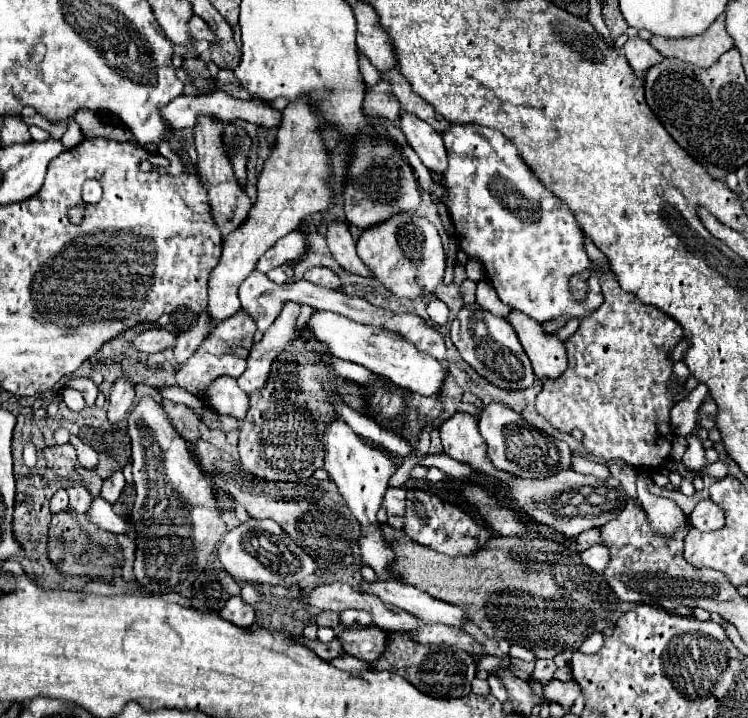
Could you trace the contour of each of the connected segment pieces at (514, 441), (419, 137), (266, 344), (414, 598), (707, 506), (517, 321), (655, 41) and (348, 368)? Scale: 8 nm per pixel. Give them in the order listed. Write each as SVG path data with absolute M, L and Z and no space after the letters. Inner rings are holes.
M490 403L488 407L484 407L478 421L480 433L488 445L488 459L490 463L494 463L496 469L508 471L524 479L546 479L550 475L556 475L558 471L570 469L570 447L564 441L558 441L552 435L546 435L544 431L526 423L516 411L512 411L504 403Z
M402 113L400 129L404 131L408 143L418 153L422 163L436 175L442 177L442 171L446 171L446 147L438 131L434 131L426 121L418 119L416 115Z
M284 303L282 311L278 313L274 325L264 333L260 343L254 343L248 355L248 367L246 371L238 377L238 385L242 391L248 395L254 391L260 391L262 387L268 385L272 365L276 357L292 345L294 349L304 349L306 341L300 337L296 319L300 313L298 303Z
M362 579L360 589L368 595L376 595L378 599L396 605L404 611L410 611L412 615L428 621L428 623L444 623L450 627L460 627L464 617L464 611L460 607L448 605L444 601L438 601L430 597L428 593L416 589L414 585L402 583L402 581L366 581Z
M704 499L694 507L688 519L690 519L690 525L700 531L714 531L724 525L724 511L710 499Z
M512 309L506 317L514 331L518 333L518 339L526 351L526 355L532 361L532 369L538 379L556 379L566 369L566 351L564 343L546 333L542 325L534 323L528 315L522 315L520 311Z
M720 15L704 33L690 39L668 39L652 37L650 45L664 57L676 57L680 61L692 63L694 67L710 67L718 57L732 49L732 39L724 29L724 15Z
M324 353L324 361L330 369L334 369L340 377L346 377L346 379L352 379L356 383L368 383L372 379L372 373L366 371L366 367L358 365L358 363L350 363L350 361L342 361L342 359L336 359L332 357L330 353Z

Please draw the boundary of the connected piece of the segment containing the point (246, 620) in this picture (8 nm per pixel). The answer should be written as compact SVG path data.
M240 595L230 597L218 611L218 615L240 627L250 627L254 623L254 607L248 605Z

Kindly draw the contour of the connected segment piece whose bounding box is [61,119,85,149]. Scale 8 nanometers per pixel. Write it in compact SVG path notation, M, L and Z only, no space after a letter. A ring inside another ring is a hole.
M70 119L68 123L68 128L63 134L61 140L66 149L71 149L84 140L80 126L76 123L74 119Z

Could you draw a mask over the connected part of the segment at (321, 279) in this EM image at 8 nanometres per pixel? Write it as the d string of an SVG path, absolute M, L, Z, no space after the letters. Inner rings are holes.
M316 267L316 269L306 271L306 273L304 273L304 279L306 279L306 281L312 281L312 283L316 283L316 285L322 285L322 287L332 287L332 289L340 285L338 277L336 277L330 269L326 269L326 267Z

